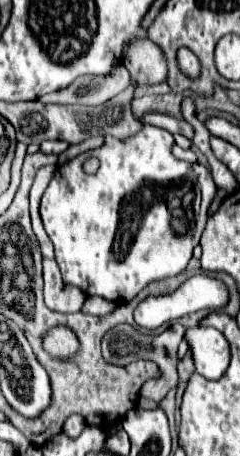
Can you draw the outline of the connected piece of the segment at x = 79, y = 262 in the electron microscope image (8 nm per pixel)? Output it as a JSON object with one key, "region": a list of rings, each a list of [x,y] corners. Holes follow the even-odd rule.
{"region":[[[145,125],[139,135],[125,141],[107,135],[100,148],[81,153],[57,169],[41,197],[41,219],[55,245],[55,261],[65,283],[79,287],[85,295],[99,295],[109,301],[131,301],[151,281],[175,277],[185,271],[207,223],[203,209],[215,199],[217,187],[207,167],[176,159],[172,154],[173,144],[173,135],[167,130]],[[89,157],[97,157],[101,163],[93,175],[83,171],[83,163]]]}

